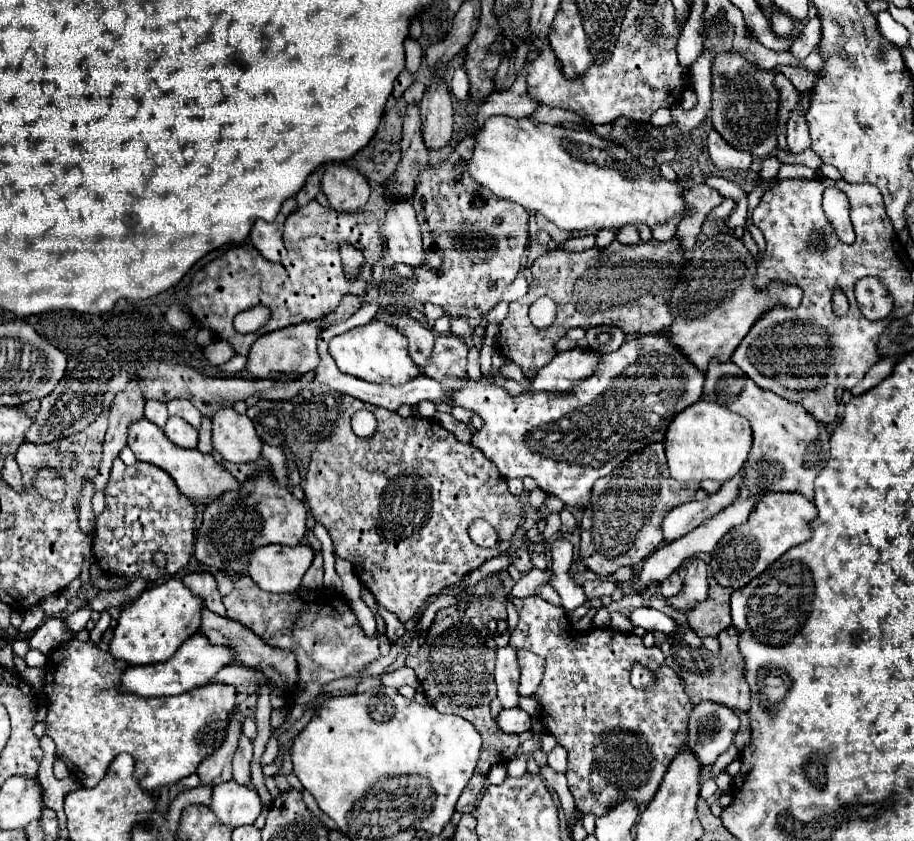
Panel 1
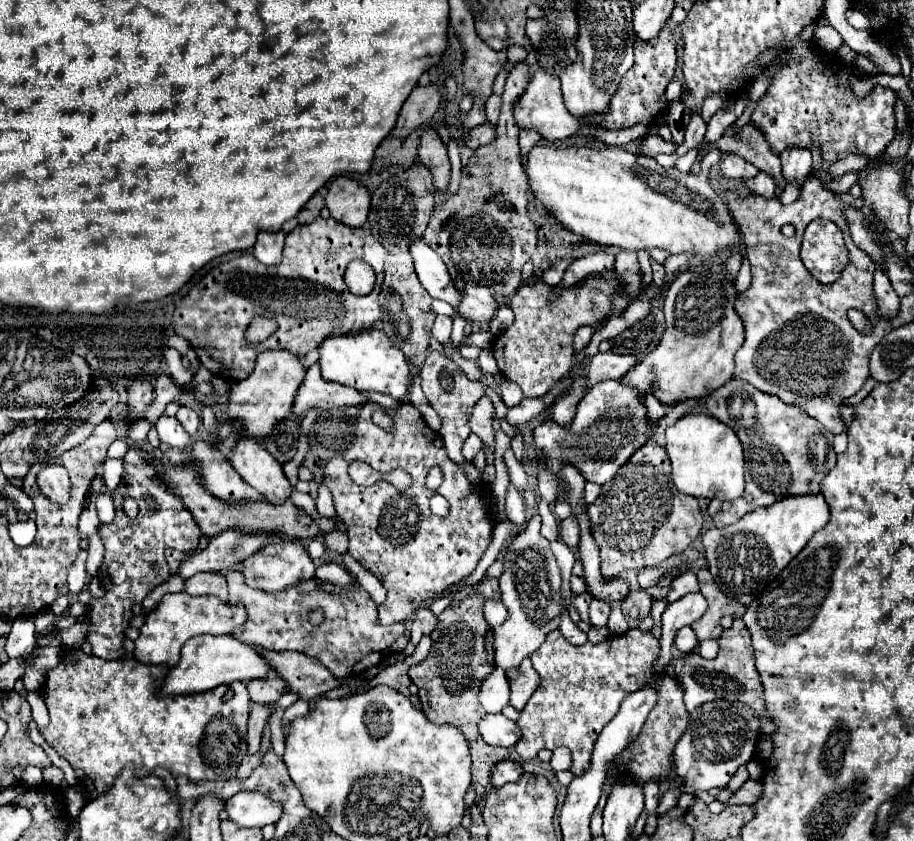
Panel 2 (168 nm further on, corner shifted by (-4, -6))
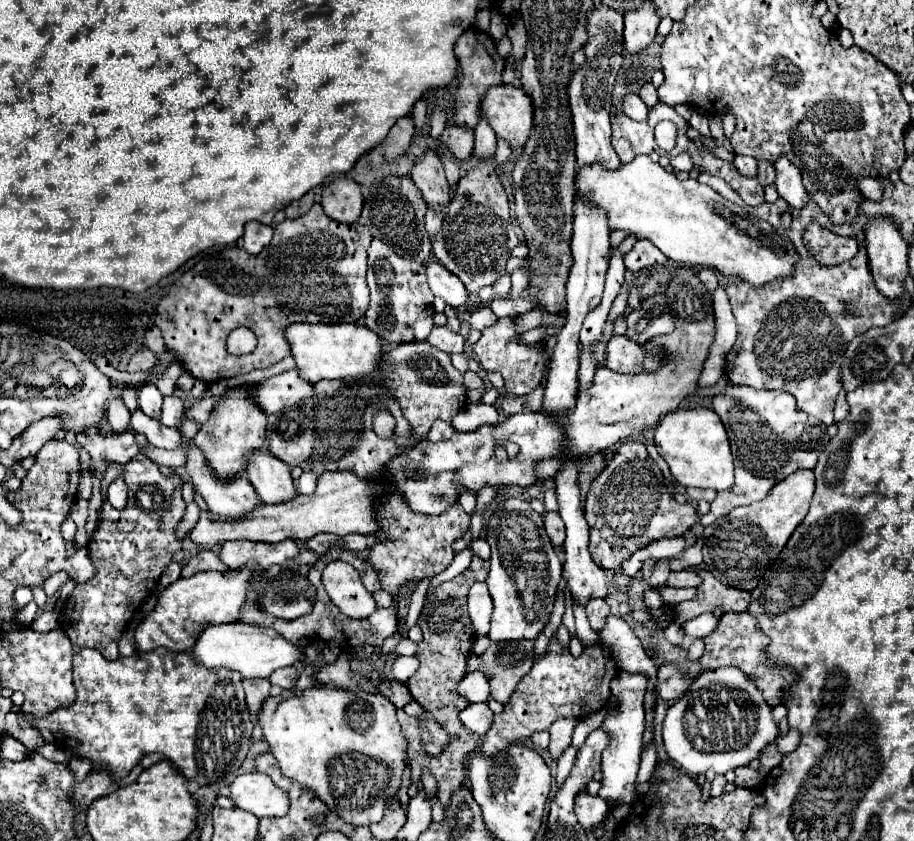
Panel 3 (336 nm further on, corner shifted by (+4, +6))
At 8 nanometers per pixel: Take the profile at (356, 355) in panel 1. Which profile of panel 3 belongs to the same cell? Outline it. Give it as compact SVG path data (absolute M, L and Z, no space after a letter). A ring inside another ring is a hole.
M291 324L285 328L285 338L291 348L291 356L295 358L295 366L299 376L307 382L327 380L357 380L363 376L371 376L381 362L381 340L375 332L361 324Z

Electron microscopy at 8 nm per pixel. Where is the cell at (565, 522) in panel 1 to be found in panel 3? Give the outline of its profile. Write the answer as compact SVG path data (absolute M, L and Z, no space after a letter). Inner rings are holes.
M557 512L545 514L545 532L553 544L553 548L561 548L565 540L565 524Z

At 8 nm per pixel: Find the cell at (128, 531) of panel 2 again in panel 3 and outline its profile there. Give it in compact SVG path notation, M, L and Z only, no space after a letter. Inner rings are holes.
M137 454L127 466L113 464L105 472L101 480L101 522L87 546L89 558L97 568L97 576L85 584L77 584L59 614L61 630L73 644L81 644L81 648L95 648L107 660L119 658L119 636L139 604L155 590L159 576L171 562L173 554L181 548L181 542L175 538L175 526L185 512L181 486L183 480L179 476L163 476L159 466L143 454ZM119 476L123 476L129 488L127 506L123 510L107 506L107 488Z

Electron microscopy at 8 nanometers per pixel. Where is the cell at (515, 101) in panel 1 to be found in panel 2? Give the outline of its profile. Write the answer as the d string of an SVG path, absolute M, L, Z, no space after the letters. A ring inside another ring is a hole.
M485 122L485 124L469 130L467 134L463 134L463 140L465 140L465 144L467 144L469 148L475 150L477 146L483 146L483 144L489 144L491 140L495 140L495 128L497 128L497 126Z

